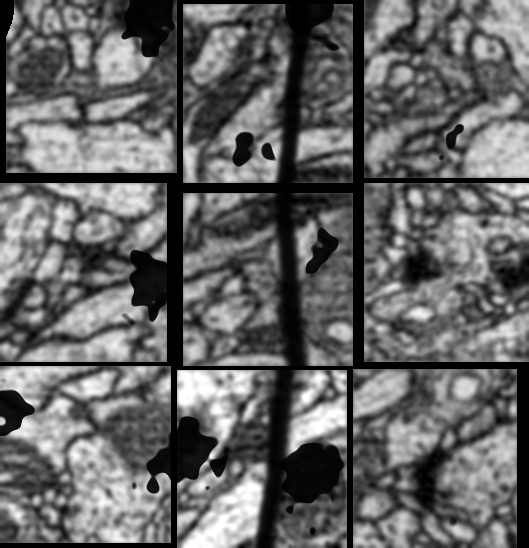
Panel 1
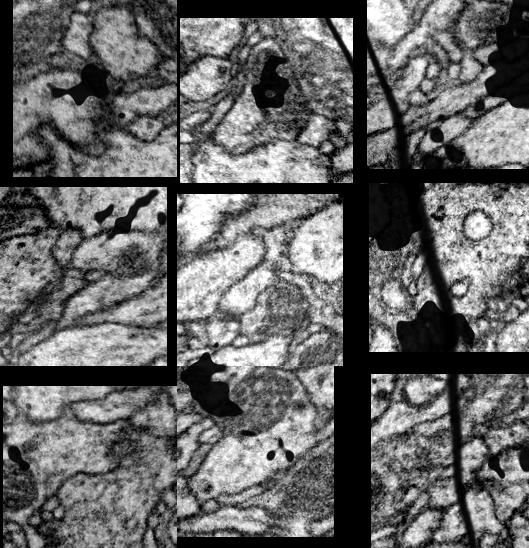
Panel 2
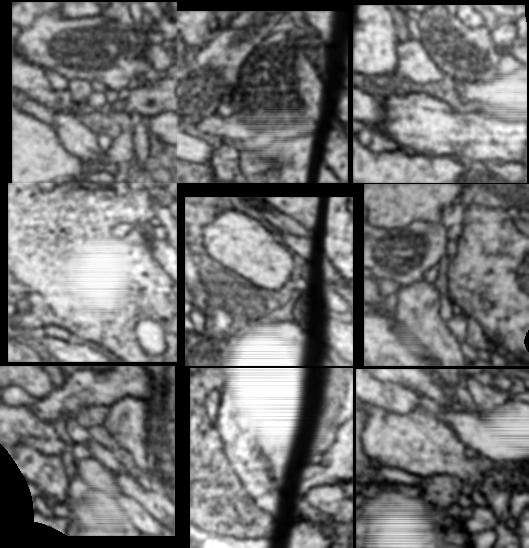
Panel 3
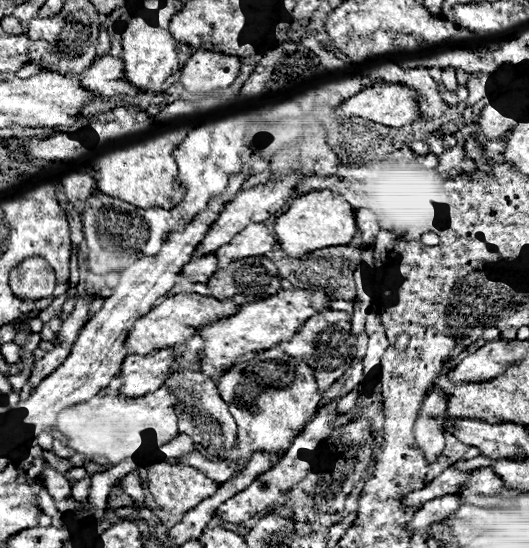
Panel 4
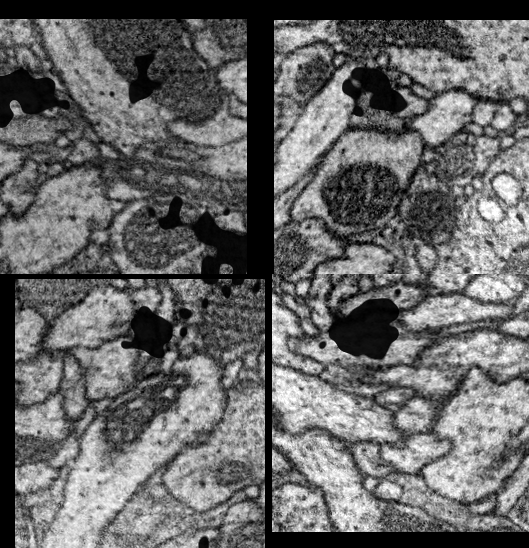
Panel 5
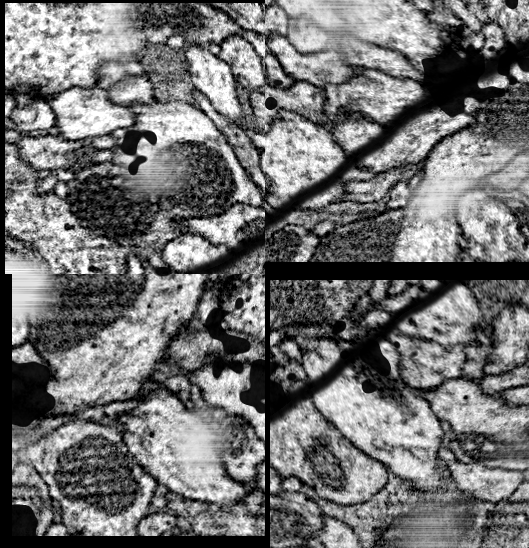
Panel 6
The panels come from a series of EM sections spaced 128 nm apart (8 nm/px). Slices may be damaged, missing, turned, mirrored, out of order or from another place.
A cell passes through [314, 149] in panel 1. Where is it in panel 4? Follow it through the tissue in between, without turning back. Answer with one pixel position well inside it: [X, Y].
[387, 105]

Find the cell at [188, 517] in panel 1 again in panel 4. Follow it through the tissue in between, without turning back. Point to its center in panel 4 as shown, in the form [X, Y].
[221, 546]

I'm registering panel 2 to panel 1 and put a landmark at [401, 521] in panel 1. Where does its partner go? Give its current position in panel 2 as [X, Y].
[449, 513]

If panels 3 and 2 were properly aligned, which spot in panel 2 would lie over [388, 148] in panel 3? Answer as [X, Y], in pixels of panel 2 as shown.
[142, 140]

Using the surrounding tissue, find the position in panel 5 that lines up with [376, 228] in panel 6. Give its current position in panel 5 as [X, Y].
[411, 519]

